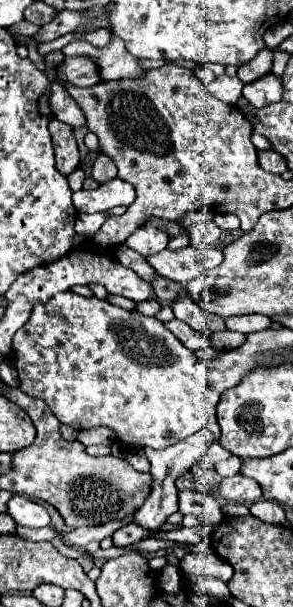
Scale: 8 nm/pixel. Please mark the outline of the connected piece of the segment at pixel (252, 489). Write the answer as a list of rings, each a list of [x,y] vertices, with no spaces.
[[[233,475],[221,481],[217,489],[219,497],[227,499],[229,503],[245,503],[251,505],[261,499],[261,487],[257,481],[243,477],[243,475]]]

